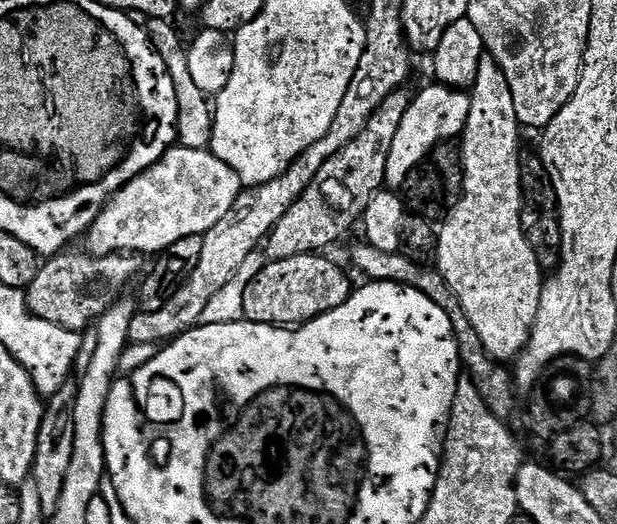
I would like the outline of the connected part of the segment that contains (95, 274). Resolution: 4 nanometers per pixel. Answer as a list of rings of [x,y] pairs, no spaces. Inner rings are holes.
[[[58,253],[46,258],[39,269],[39,277],[31,281],[27,289],[29,311],[43,321],[51,321],[51,325],[59,325],[68,331],[84,332],[84,327],[92,328],[101,316],[117,304],[118,299],[126,294],[125,286],[138,278],[139,272],[135,270],[135,261],[131,261],[131,253],[120,255],[69,255]]]

